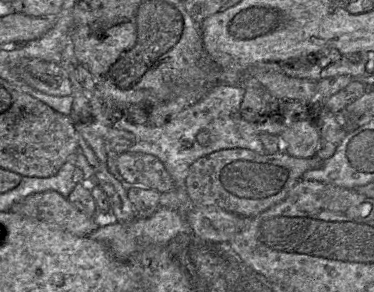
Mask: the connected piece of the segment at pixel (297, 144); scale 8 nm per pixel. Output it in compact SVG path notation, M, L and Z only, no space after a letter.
M309 121L292 123L280 134L283 151L297 158L311 158L316 155L321 139L319 129Z

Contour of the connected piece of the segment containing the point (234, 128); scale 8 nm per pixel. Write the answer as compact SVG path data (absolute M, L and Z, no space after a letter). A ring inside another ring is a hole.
M217 84L201 100L173 115L161 126L135 124L126 119L123 111L116 111L113 127L126 130L135 135L131 145L107 142L107 152L139 152L157 157L174 181L174 189L160 195L160 206L167 207L182 214L185 218L192 208L185 180L188 169L197 159L223 149L247 149L258 154L267 154L255 129L255 123L243 119L240 106L245 89L240 84Z

